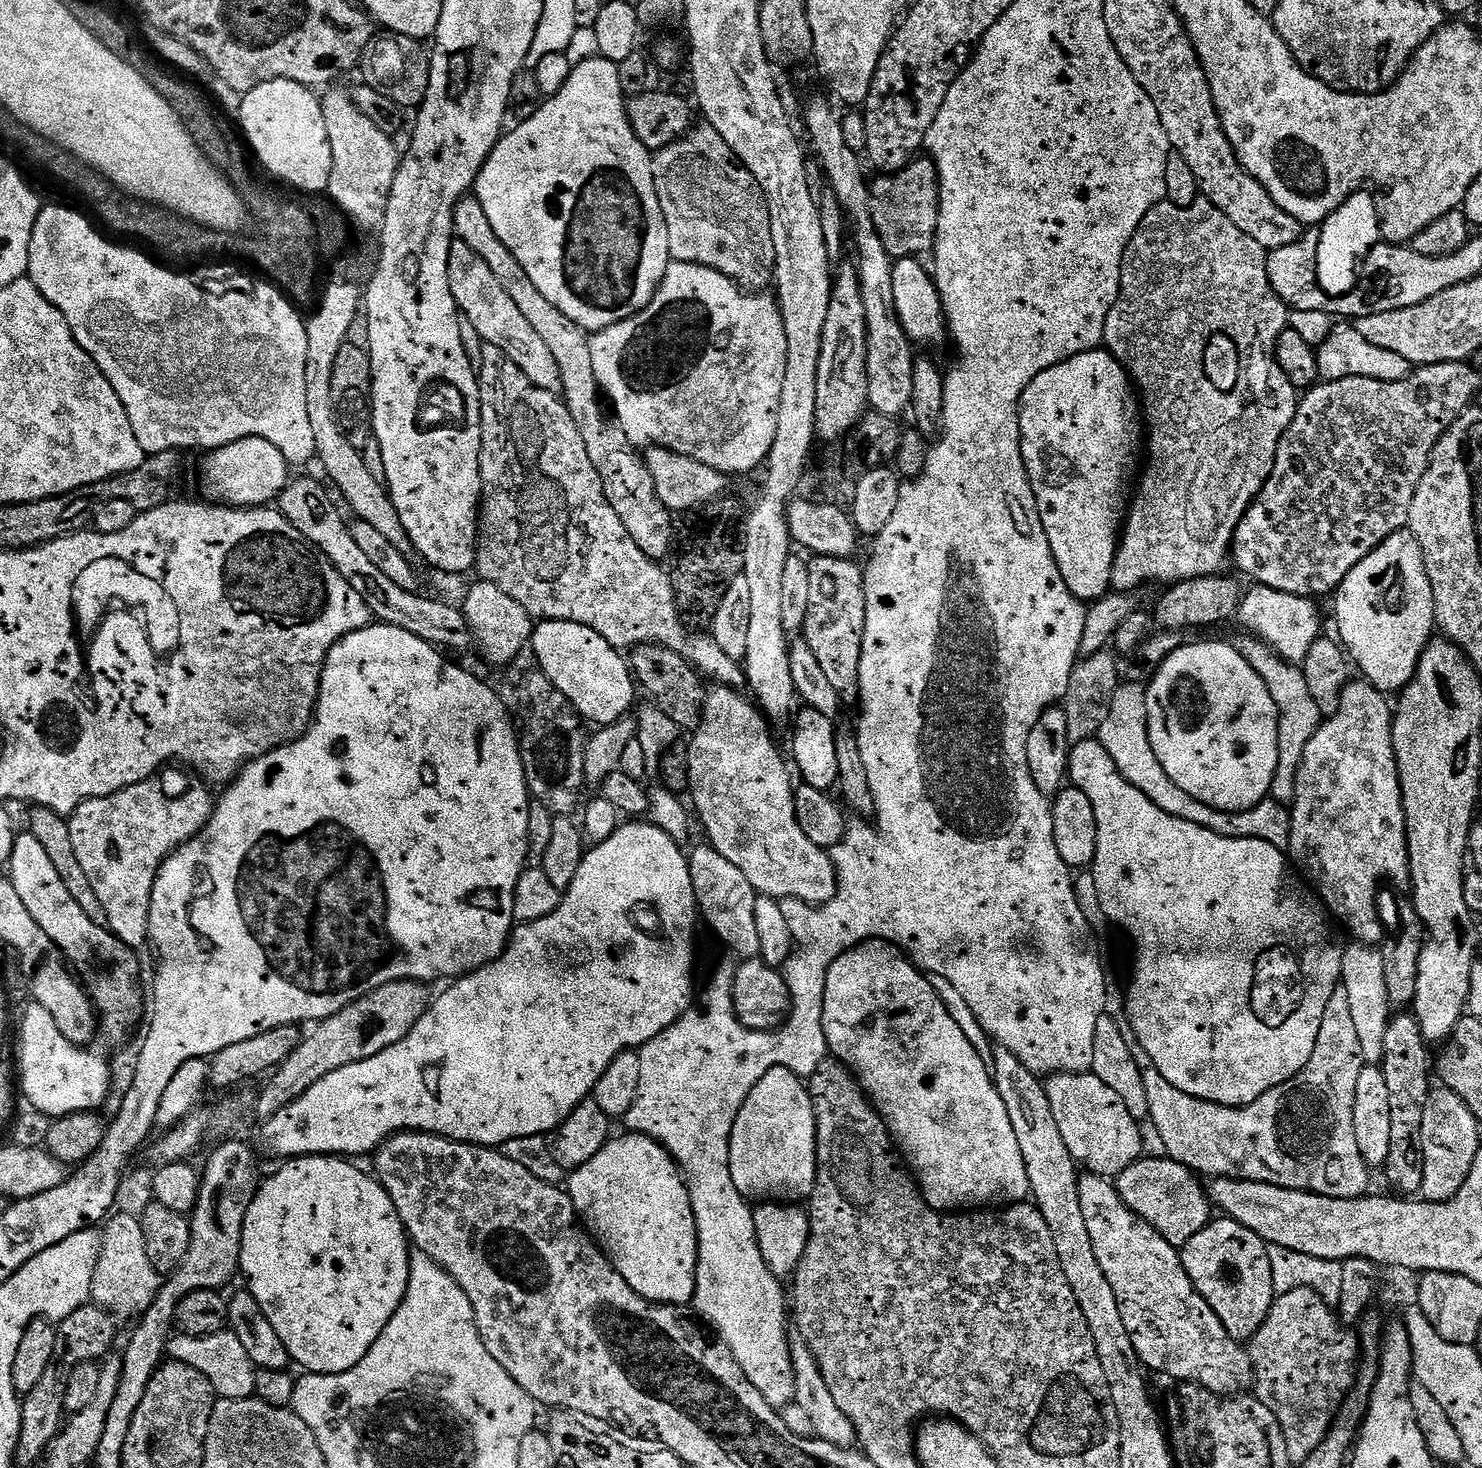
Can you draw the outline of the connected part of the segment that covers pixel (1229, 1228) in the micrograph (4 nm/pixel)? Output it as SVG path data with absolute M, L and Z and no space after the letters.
M1216 1218L1198 1234L1194 1234L1194 1238L1190 1238L1190 1242L1186 1242L1180 1252L1180 1261L1197 1294L1207 1302L1210 1310L1214 1310L1222 1326L1237 1342L1251 1341L1262 1322L1266 1322L1272 1302L1277 1297L1271 1278L1270 1258L1267 1256L1268 1247L1262 1238L1258 1238L1258 1234L1246 1230L1246 1226L1227 1218Z

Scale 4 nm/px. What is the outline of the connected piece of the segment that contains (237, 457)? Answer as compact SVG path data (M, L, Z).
M244 438L230 446L211 449L205 456L208 457L200 468L200 492L205 501L213 504L234 508L262 508L279 501L285 486L290 483L290 466L286 458L282 458L282 450L278 450L278 446L270 446L270 442L262 438Z

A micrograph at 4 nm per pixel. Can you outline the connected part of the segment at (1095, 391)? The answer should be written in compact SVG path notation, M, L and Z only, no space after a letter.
M1093 350L1071 356L1058 366L1038 374L1020 399L1020 449L1026 466L1026 474L1030 478L1030 486L1034 490L1034 498L1038 506L1038 514L1042 518L1042 530L1046 534L1046 542L1050 542L1050 550L1054 554L1054 562L1070 590L1082 602L1095 602L1107 596L1112 588L1112 571L1116 550L1120 546L1120 537L1130 507L1130 497L1142 468L1142 445L1146 440L1146 428L1142 423L1142 404L1127 370L1120 365L1106 350Z

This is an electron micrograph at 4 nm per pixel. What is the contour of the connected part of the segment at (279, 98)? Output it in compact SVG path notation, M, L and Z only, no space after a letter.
M289 80L262 82L254 90L243 93L241 114L238 117L238 123L244 127L243 139L251 151L252 148L256 151L261 166L270 175L285 180L290 187L297 188L300 192L308 192L304 194L323 193L332 173L332 151L330 138L326 134L326 118L322 118L322 100L319 95L315 96L312 92L315 91L309 85Z

